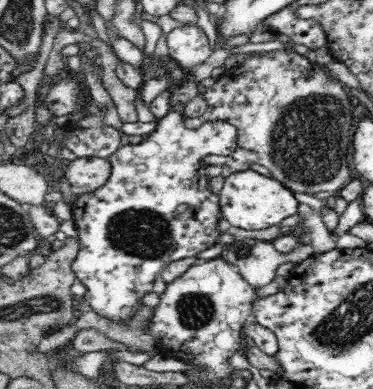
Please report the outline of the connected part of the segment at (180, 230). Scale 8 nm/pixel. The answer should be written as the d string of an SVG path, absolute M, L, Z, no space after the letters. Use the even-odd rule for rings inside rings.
M115 35L111 36L110 44L113 47L113 51L119 57L120 61L126 62L134 66L138 71L144 73L144 75L150 75L151 81L157 80L160 78L160 81L163 81L166 85L166 91L169 93L171 101L170 101L170 109L168 109L168 113L164 115L164 117L158 118L156 126L154 130L149 133L147 136L143 138L143 140L138 144L129 144L124 142L124 144L116 150L116 153L109 155L108 160L111 165L111 174L108 178L108 181L102 187L91 191L90 193L83 193L81 196L78 196L78 199L74 201L71 206L73 222L78 227L79 234L79 244L80 249L77 253L76 259L72 262L72 269L74 270L75 276L79 279L82 285L85 285L87 292L83 295L83 299L87 302L90 307L95 309L98 315L102 315L102 317L106 317L106 319L110 319L110 321L116 321L116 323L120 323L120 321L126 321L126 319L130 319L138 309L140 309L140 297L144 297L145 293L150 293L152 291L152 287L154 287L154 281L156 279L160 279L161 271L172 261L178 261L179 259L184 259L186 257L194 257L197 253L200 253L203 249L208 249L208 247L212 247L214 244L218 243L219 237L222 232L219 231L218 226L218 217L221 215L221 207L219 204L219 197L212 194L208 191L208 183L210 183L210 177L205 172L205 167L207 164L204 162L205 156L207 155L216 155L220 154L221 156L227 156L236 151L238 147L237 144L237 129L228 121L222 120L214 120L207 121L206 124L200 125L198 129L188 129L185 125L184 111L183 109L190 103L190 101L194 101L196 97L203 94L203 89L200 85L200 81L195 81L195 72L192 67L185 67L185 65L179 65L177 61L171 57L169 54L161 57L150 57L146 56L140 49L138 49L134 44L126 39L117 37ZM180 205L190 205L190 209L194 209L194 213L190 219L178 219L176 217L176 209L180 207Z

